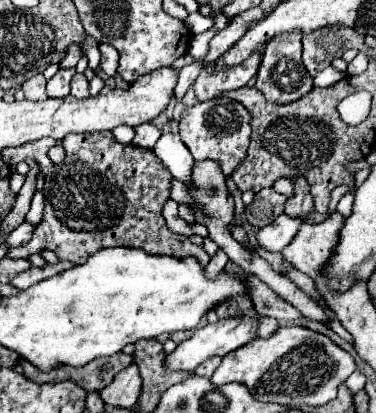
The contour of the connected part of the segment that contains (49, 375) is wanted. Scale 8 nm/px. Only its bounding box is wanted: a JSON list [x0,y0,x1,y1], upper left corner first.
[22,354,132,392]

